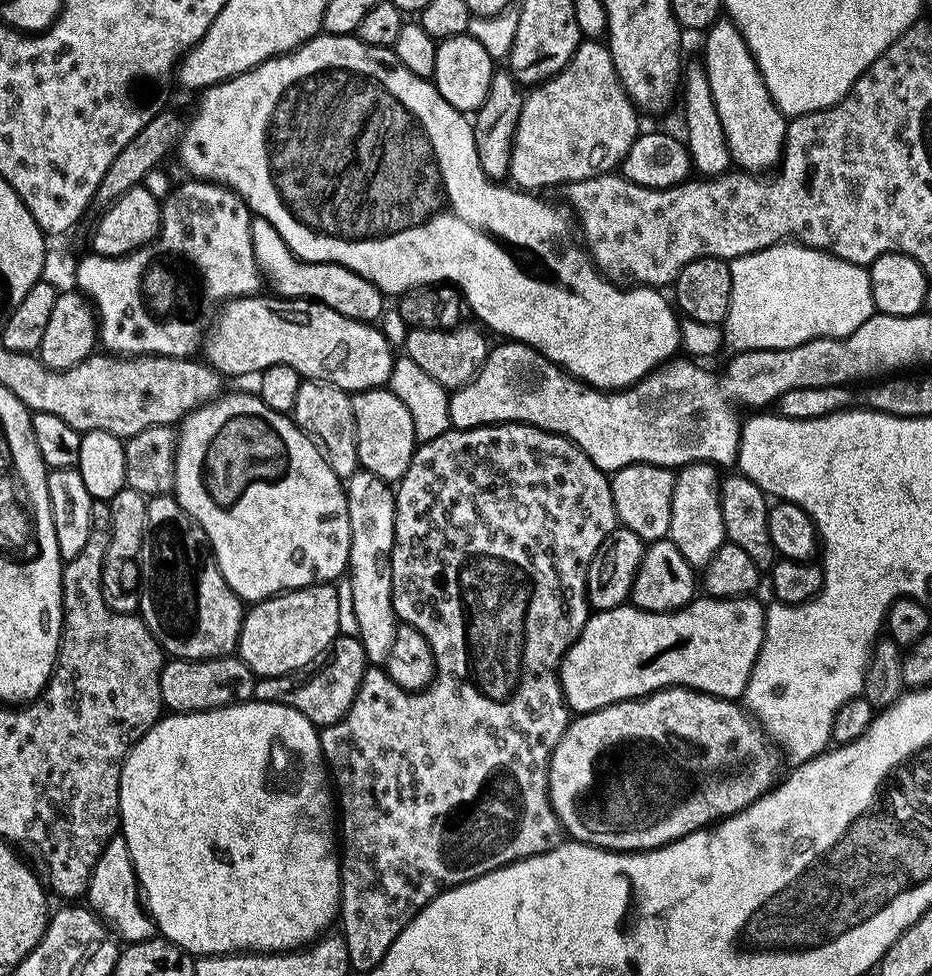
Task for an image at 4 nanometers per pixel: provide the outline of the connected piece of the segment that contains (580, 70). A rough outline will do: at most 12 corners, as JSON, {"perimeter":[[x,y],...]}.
{"perimeter":[[607,43],[524,96],[510,180],[619,169],[642,131]]}

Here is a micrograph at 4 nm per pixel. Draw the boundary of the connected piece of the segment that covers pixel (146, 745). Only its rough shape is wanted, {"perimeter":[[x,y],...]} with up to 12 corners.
{"perimeter":[[255,698],[128,752],[120,832],[193,957],[340,911],[315,724]]}

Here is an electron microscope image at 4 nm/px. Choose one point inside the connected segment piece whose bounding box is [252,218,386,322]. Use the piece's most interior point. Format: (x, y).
(334, 285)

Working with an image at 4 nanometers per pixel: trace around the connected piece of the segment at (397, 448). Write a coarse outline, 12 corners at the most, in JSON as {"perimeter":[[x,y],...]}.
{"perimeter":[[388,387],[352,396],[360,468],[398,482],[418,447]]}

